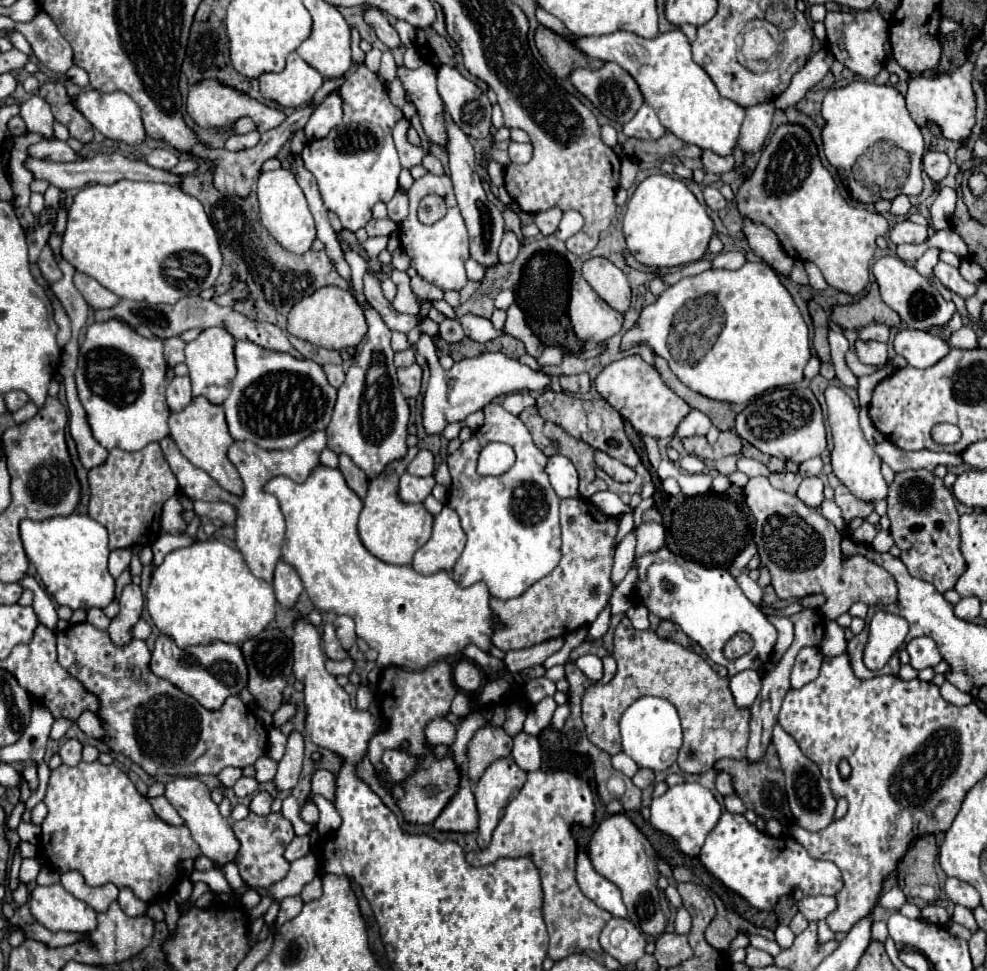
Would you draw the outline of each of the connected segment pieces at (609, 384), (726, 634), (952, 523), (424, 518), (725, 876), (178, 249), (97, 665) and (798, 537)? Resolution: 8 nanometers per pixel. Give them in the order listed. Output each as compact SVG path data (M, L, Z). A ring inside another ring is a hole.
M626 356L608 364L596 378L596 390L602 398L616 408L640 434L656 436L656 438L670 438L680 420L690 412L690 406L676 396L660 378L656 368L646 364L640 356Z
M676 560L654 562L648 568L646 580L640 580L636 584L636 598L660 620L666 618L676 622L688 634L688 638L692 638L704 648L704 652L708 654L712 662L726 666L730 676L746 668L752 668L752 670L762 668L774 650L776 636L778 636L776 628L744 596L738 582L730 576L728 570L706 568L696 562L688 562L686 566ZM738 632L748 632L754 640L754 648L752 652L748 652L748 656L742 656L738 660L728 660L724 658L722 648Z
M928 470L898 472L888 488L888 518L890 534L900 548L900 560L906 564L910 576L934 584L940 592L954 588L956 578L964 572L964 558L960 554L954 496L942 480Z
M412 446L408 450L408 456L404 456L400 462L392 462L392 466L388 466L382 476L370 480L364 510L360 514L358 532L362 544L368 548L368 552L388 564L410 564L414 552L424 546L424 542L428 542L432 532L432 516L422 504L404 504L398 500L398 478L406 470L408 462L418 454L418 450L418 446Z
M724 812L716 824L716 828L708 834L702 850L700 850L700 862L730 890L734 890L736 894L740 894L744 900L748 900L754 908L758 910L774 910L778 898L782 894L792 894L796 888L802 888L802 892L806 896L816 896L816 894L824 894L824 896L836 896L840 892L842 886L842 878L840 878L840 870L834 862L824 862L824 860L812 860L808 856L808 852L792 838L772 838L768 834L762 834L756 830L756 826L748 824L744 816L740 814L730 814Z
M118 180L112 186L92 184L76 194L68 208L62 258L116 296L144 300L148 304L174 304L192 292L198 296L202 290L214 286L222 268L218 238L202 204L194 196L184 194L178 186L134 180Z
M84 622L84 624L74 624L74 626L70 626L68 630L58 632L58 662L60 662L62 668L66 668L66 670L84 686L84 690L88 690L90 694L96 694L96 698L98 698L98 702L100 702L100 706L98 706L98 718L100 718L100 724L102 724L102 728L104 728L104 736L102 736L100 740L102 740L112 752L124 754L126 758L130 758L132 762L136 762L136 764L138 764L144 772L148 772L150 776L164 776L164 774L170 774L170 776L218 774L218 772L222 772L222 770L228 768L228 766L236 766L236 768L250 766L250 764L254 764L260 756L266 754L266 746L262 744L262 738L266 738L266 730L262 728L262 724L258 722L258 718L252 714L252 710L250 710L248 706L242 704L242 700L240 700L238 696L228 696L226 702L222 704L222 708L218 708L218 710L206 710L206 708L200 706L192 696L184 694L180 688L176 688L176 686L170 684L168 680L158 678L156 674L150 672L150 666L148 666L148 664L150 664L150 650L148 650L148 646L146 646L144 640L132 640L128 646L116 646L116 644L112 644L112 640L108 638L108 632L98 630L98 628L94 628L92 624L88 624L88 622ZM162 758L196 758L196 760L190 762L190 764L178 764L178 762L168 762L168 760L162 762Z
M766 476L750 478L744 488L746 506L756 518L754 540L762 566L772 574L772 586L780 598L804 598L810 594L824 594L826 604L822 616L836 620L848 612L854 602L890 606L898 602L898 586L892 574L882 566L876 566L864 556L854 556L842 562L840 556L840 534L832 522L820 512L808 508L794 494L774 488Z

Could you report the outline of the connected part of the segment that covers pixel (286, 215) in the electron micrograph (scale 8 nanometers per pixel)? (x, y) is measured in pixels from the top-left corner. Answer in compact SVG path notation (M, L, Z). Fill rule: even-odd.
M284 168L274 172L262 172L258 178L256 194L260 202L260 220L266 226L266 230L280 242L280 246L284 246L286 250L294 254L308 252L316 238L316 228L314 228L314 218L308 210L304 192L298 186L294 174Z

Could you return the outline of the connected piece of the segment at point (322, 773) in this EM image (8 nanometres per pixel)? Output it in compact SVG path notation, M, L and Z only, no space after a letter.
M316 770L312 774L312 790L314 794L320 794L328 800L334 798L334 774L328 772L328 770Z

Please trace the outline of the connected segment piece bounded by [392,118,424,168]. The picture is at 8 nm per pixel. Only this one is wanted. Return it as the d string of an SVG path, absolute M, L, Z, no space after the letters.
M402 118L394 126L394 130L392 130L394 144L396 144L396 150L398 150L398 156L400 156L400 164L404 168L412 168L412 166L420 164L422 158L424 158L422 146L414 146L414 144L408 142L408 136L406 136L408 134L408 128L410 128L410 120L408 118Z

